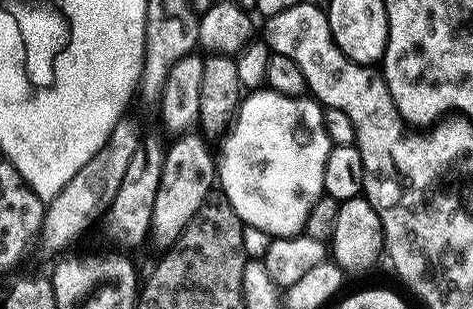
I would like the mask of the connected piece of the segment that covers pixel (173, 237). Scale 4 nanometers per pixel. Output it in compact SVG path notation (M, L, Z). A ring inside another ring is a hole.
M185 133L176 138L174 142L172 147L166 148L163 157L161 181L157 185L157 197L153 200L151 232L149 234L150 242L155 242L157 246L163 247L162 249L169 249L177 241L177 237L181 237L181 233L185 229L185 225L189 225L193 213L197 213L197 209L201 209L201 205L208 202L209 196L212 194L212 192L210 193L211 186L214 188L217 183L217 161L213 153L211 155L207 149L208 140L202 134Z

